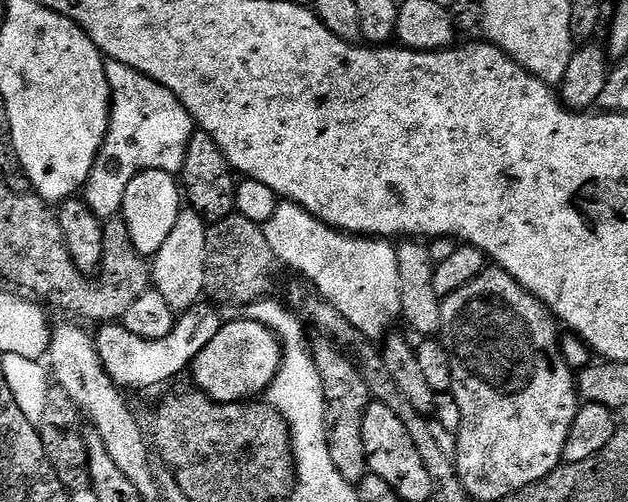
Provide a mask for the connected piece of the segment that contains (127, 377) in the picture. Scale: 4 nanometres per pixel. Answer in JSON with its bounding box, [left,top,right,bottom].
[94,300,222,390]

